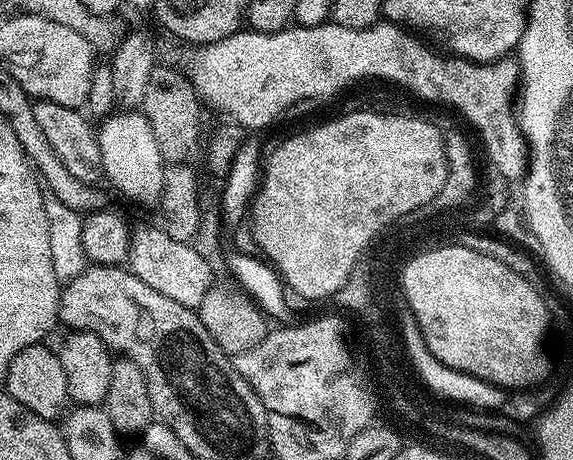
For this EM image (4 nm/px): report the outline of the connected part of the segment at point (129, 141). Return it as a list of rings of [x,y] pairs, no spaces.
[[[116,111],[98,125],[97,135],[101,146],[101,162],[106,183],[111,183],[127,200],[136,200],[139,204],[158,205],[168,169],[157,146],[153,126],[149,126],[142,111]]]

